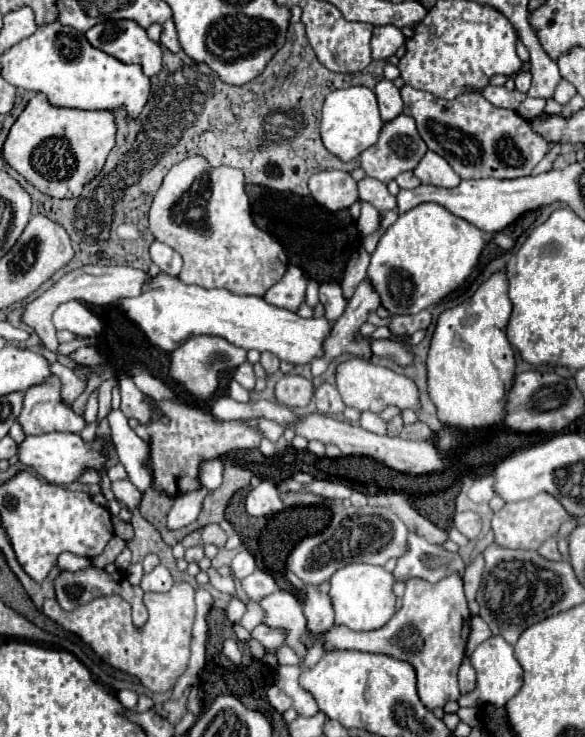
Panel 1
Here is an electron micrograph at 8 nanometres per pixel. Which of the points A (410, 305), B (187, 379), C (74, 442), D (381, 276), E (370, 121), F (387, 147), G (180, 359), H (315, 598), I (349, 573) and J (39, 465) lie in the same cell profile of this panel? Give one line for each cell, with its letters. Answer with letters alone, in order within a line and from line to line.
A D
B G
C J
E
F
H
I

